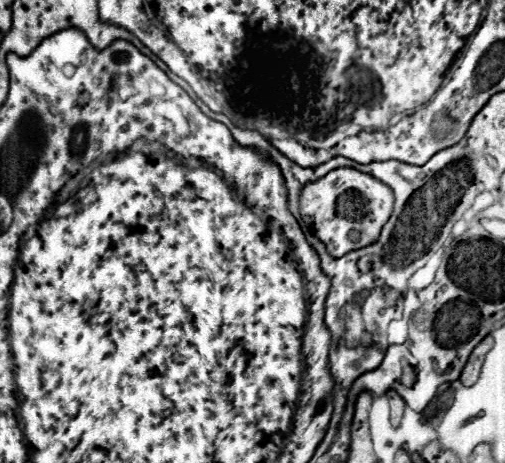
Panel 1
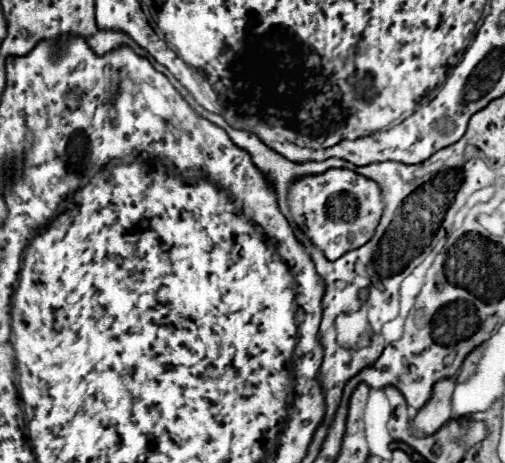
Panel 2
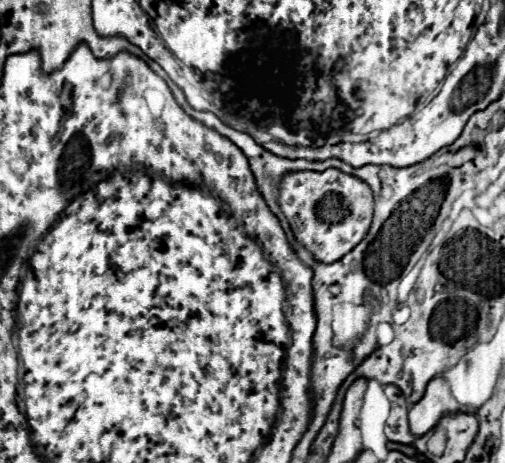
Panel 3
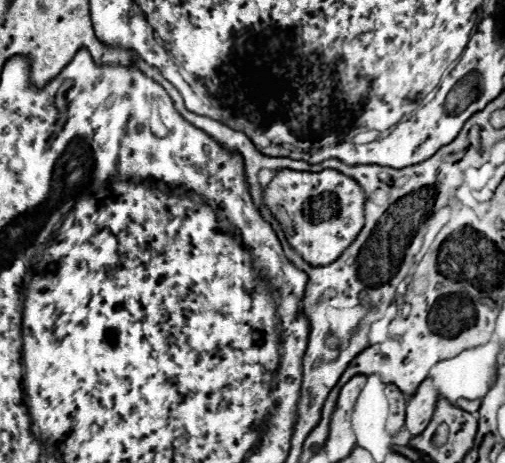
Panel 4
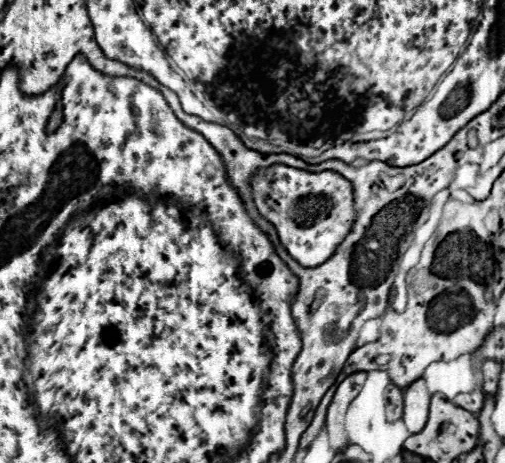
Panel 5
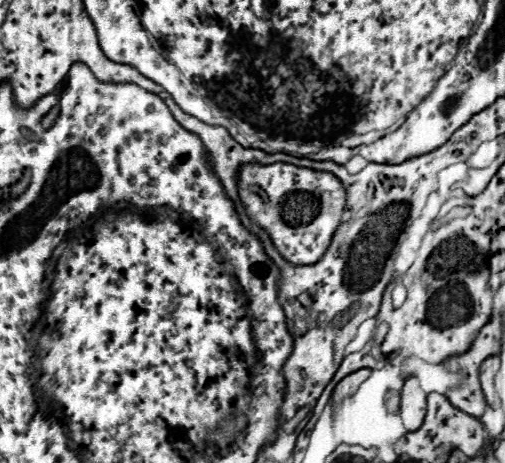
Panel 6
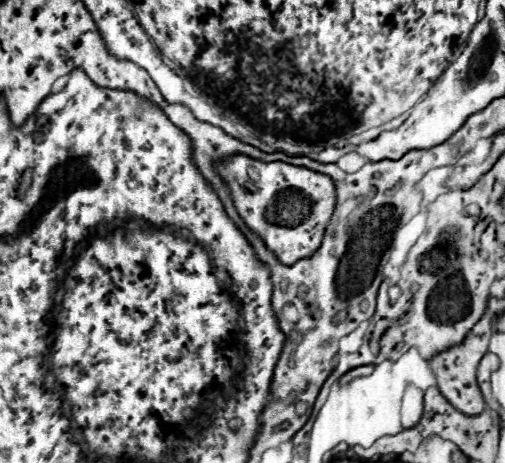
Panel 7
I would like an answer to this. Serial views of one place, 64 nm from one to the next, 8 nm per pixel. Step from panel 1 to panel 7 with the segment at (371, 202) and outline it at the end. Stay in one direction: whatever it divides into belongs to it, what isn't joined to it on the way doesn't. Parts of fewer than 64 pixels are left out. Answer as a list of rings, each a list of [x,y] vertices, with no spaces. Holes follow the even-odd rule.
[[[246,156],[228,158],[226,162],[218,164],[216,170],[230,186],[238,214],[256,234],[264,238],[268,250],[272,250],[282,264],[312,258],[322,244],[326,226],[338,204],[336,186],[330,176],[286,162],[260,162]]]

